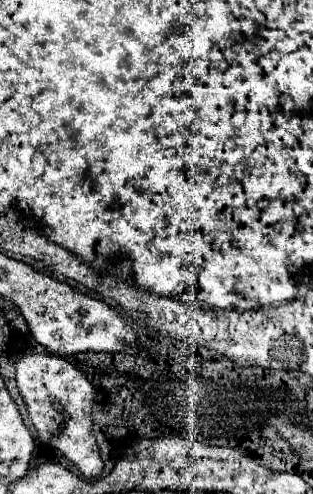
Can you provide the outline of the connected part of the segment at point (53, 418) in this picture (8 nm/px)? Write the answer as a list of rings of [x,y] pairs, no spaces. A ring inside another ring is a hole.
[[[28,354],[16,362],[16,386],[24,398],[30,420],[36,426],[42,444],[56,448],[86,478],[102,474],[102,458],[92,436],[92,402],[94,386],[70,362],[60,356]]]

